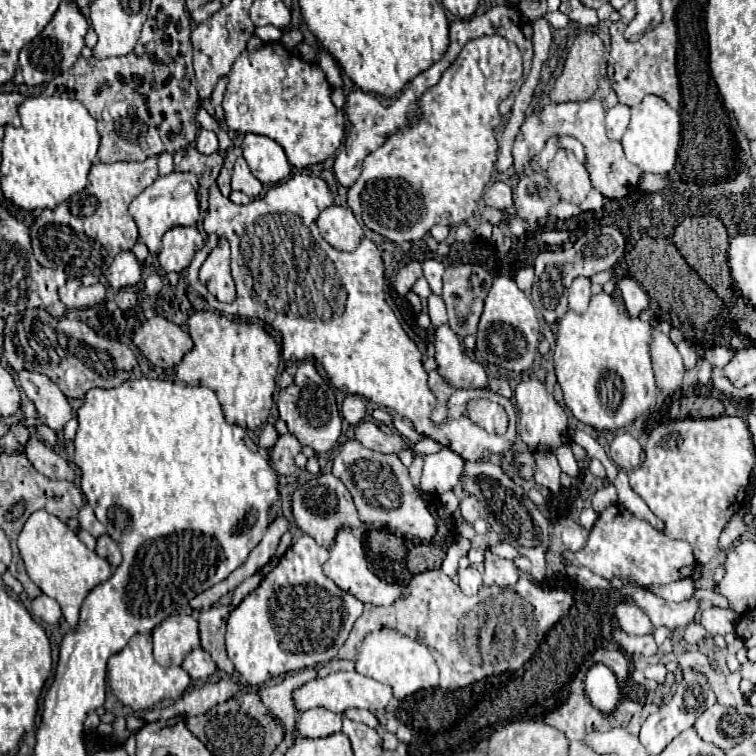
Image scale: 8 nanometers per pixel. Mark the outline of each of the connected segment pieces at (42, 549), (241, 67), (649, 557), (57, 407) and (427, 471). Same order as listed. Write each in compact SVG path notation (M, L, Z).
M36 511L28 517L18 537L18 549L28 577L42 589L42 593L60 603L64 619L72 629L76 629L82 601L96 585L104 583L112 575L110 563L90 551L66 523L46 511Z
M266 43L258 51L242 51L230 71L230 83L224 93L226 125L240 133L256 133L274 139L284 151L292 167L304 169L308 165L326 161L332 157L344 139L344 113L330 101L332 87L328 85L322 69L316 63L306 63L290 53L280 43Z
M612 505L602 511L594 529L590 531L586 547L574 553L572 563L588 567L592 573L604 579L634 577L642 585L666 585L670 581L686 579L696 567L690 543L670 539L646 521L634 517L622 505Z
M28 369L18 371L18 383L40 413L40 419L28 419L28 425L34 427L38 423L46 423L60 435L64 423L72 417L72 409L58 385L54 385L54 381L50 381L44 373L34 373Z
M440 449L438 453L424 457L424 471L420 479L420 489L424 493L442 495L452 491L464 473L464 459L452 449Z

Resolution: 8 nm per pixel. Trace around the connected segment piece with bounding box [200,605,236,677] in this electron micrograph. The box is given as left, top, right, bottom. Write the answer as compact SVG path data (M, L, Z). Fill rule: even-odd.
M216 605L210 607L208 611L200 613L200 641L202 641L202 649L208 651L214 659L214 663L218 665L220 671L224 671L226 675L234 675L234 665L226 655L226 647L224 647L224 631L226 631L226 619L230 615L230 611L234 609L234 605Z

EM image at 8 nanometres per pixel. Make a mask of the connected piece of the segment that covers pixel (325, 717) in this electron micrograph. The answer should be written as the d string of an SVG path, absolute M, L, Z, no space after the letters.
M308 709L298 717L298 733L300 737L318 739L334 735L342 729L342 717L328 709Z

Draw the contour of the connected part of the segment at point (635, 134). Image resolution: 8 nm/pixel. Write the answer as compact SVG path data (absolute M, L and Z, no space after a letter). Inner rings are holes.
M648 95L642 99L640 105L632 107L630 125L626 129L626 135L622 137L622 147L630 163L638 165L642 171L666 175L668 171L674 169L674 163L678 159L678 145L680 145L680 115L662 97Z

